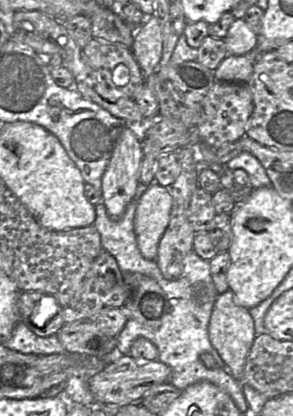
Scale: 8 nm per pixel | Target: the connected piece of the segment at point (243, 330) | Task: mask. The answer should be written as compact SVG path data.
M231 290L219 294L209 323L209 340L229 367L230 374L239 382L242 380L246 358L256 336L254 321L249 310L236 303Z

